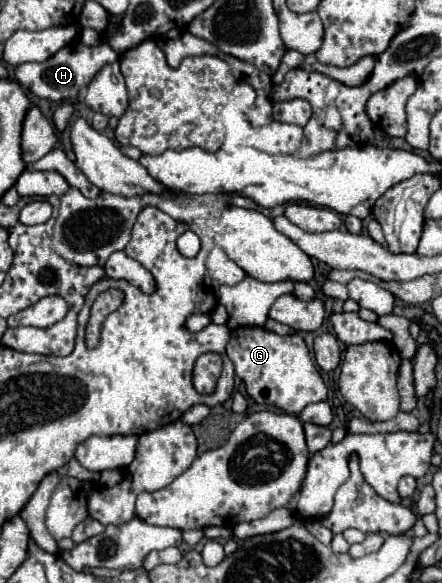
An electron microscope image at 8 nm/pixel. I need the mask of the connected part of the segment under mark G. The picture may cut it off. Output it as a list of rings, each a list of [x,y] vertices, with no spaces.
[[[240,327],[232,335],[228,347],[228,357],[234,363],[236,375],[244,381],[246,393],[262,405],[276,405],[286,413],[300,415],[308,403],[326,401],[326,385],[312,359],[304,339],[294,335],[278,335],[262,327]]]

